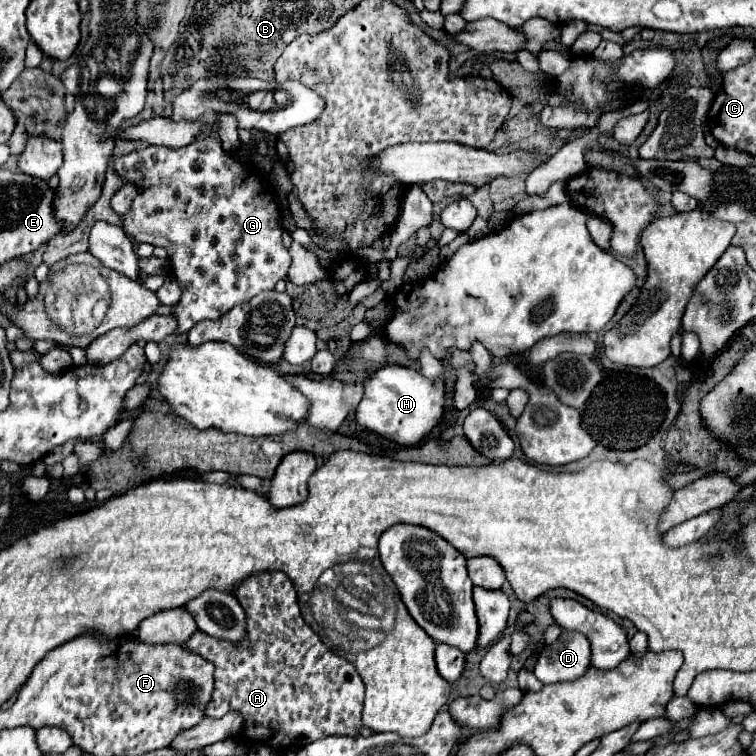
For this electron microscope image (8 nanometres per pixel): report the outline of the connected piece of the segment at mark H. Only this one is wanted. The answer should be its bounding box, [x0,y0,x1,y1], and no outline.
[356,365,446,447]

